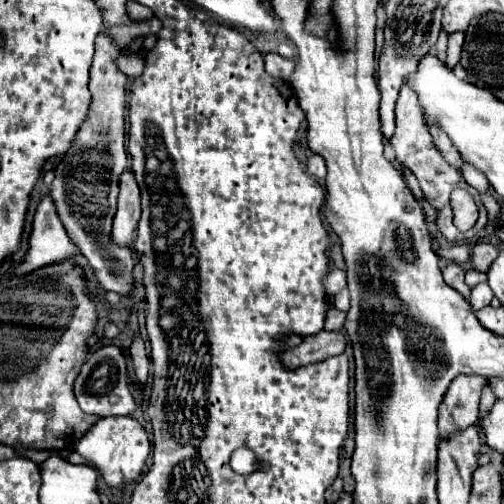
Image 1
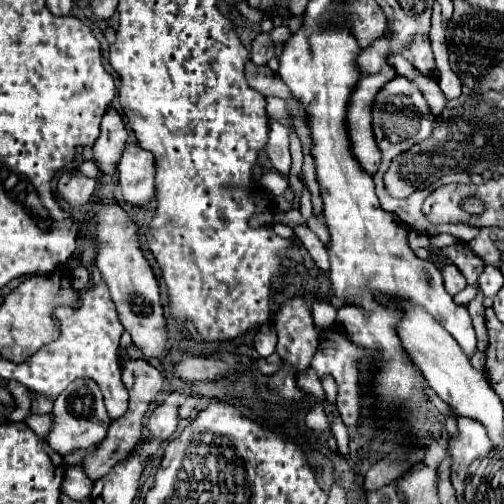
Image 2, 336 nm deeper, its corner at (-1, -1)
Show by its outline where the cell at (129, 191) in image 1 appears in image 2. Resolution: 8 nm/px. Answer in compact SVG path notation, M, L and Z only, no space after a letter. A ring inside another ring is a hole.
M128 144L124 148L124 154L122 154L116 168L118 168L120 194L124 196L126 202L144 204L154 196L154 190L156 190L156 184L154 184L154 154L150 154L148 150L142 150L138 144Z

